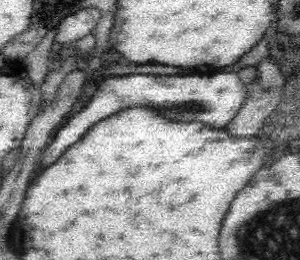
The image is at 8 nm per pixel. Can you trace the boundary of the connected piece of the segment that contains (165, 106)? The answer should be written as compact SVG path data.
M216 72L204 76L146 76L146 74L111 75L99 84L97 91L91 96L87 105L78 111L62 126L52 143L40 155L40 167L44 170L52 166L70 148L80 136L84 136L97 122L109 118L110 115L134 108L144 107L156 110L156 113L172 122L198 122L213 130L224 129L242 108L247 95L247 88L240 81L237 73Z

